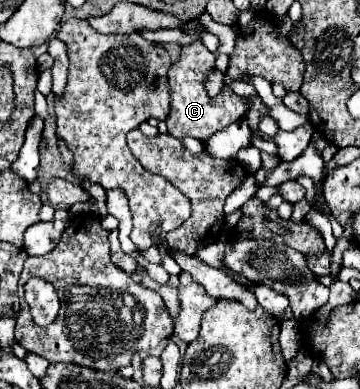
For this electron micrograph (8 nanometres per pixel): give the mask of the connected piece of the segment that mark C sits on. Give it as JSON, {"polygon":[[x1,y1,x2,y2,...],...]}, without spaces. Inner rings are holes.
{"polygon":[[196,39,190,45,180,47,180,59,170,67,168,71,168,81,170,81,170,101,172,101,172,111,166,119,168,123,168,133,172,137,196,137,196,139,206,139,206,135,212,135,214,131,228,127,230,123,244,119,250,103,242,97,238,97,230,85,222,87,218,97,210,97,204,87,204,79,216,69,216,53,210,53,200,39]]}

